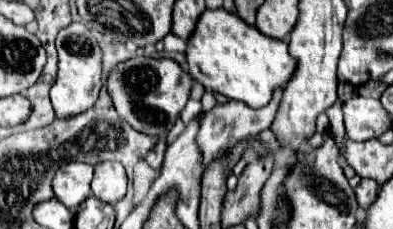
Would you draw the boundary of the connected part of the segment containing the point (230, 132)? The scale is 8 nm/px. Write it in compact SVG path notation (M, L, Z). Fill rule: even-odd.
M277 88L273 92L273 100L265 108L261 108L261 110L249 108L247 104L237 104L237 100L229 100L229 104L225 104L225 106L217 104L213 110L209 110L203 116L203 120L201 120L201 148L205 148L205 164L209 164L209 160L217 158L219 154L223 154L227 148L231 148L239 140L257 136L263 130L267 130L273 124L273 120L275 120L281 96L283 96L283 90Z

